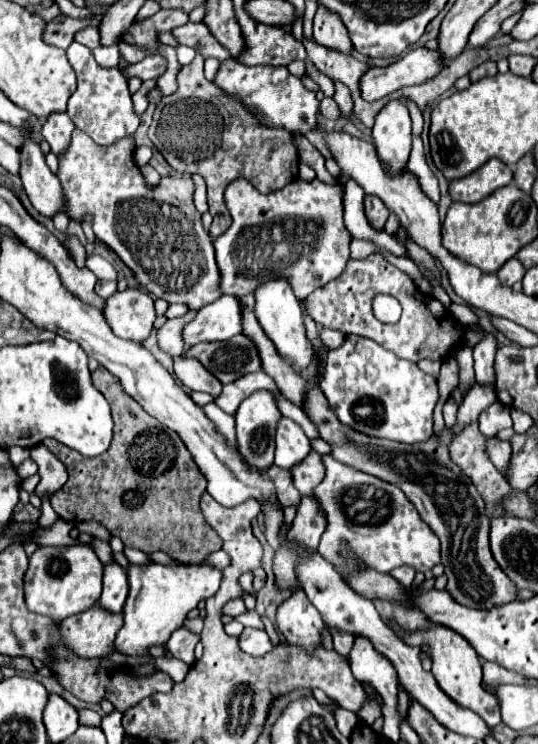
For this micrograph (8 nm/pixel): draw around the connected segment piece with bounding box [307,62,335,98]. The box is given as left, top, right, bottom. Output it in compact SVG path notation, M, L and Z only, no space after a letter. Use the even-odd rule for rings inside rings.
M307 62L307 74L319 84L319 88L323 90L323 94L325 96L333 96L335 94L335 86L333 86L333 80L327 80L327 76L323 76L321 72L315 72L315 68L313 68L313 64L311 62Z

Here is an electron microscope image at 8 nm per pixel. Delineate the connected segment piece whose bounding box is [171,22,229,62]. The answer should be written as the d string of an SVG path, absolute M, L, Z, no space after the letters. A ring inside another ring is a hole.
M187 22L185 26L173 28L171 34L181 46L191 46L191 48L199 50L205 60L207 58L215 58L219 62L225 62L229 58L229 52L221 50L221 44L211 36L207 26L203 26L203 24Z

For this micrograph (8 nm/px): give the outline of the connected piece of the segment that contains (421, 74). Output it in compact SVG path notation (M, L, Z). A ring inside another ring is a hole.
M415 48L389 66L369 68L359 80L361 98L365 102L375 102L405 86L423 84L443 70L443 66L445 64L437 50Z

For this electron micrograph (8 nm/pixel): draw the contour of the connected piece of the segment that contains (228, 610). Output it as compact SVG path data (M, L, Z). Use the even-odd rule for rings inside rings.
M235 598L235 600L231 600L231 602L227 602L225 604L225 608L223 608L223 612L221 614L229 614L229 616L239 616L239 614L243 614L245 612L245 604L243 604L243 600L241 598Z

